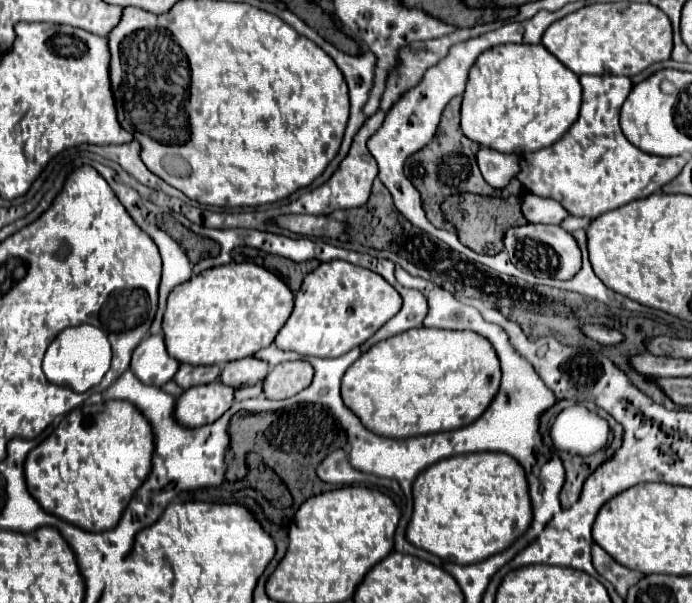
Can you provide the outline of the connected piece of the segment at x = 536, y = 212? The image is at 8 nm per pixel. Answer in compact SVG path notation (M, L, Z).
M534 193L524 195L522 213L528 219L528 223L552 223L552 225L560 225L570 215L558 201L538 197Z

